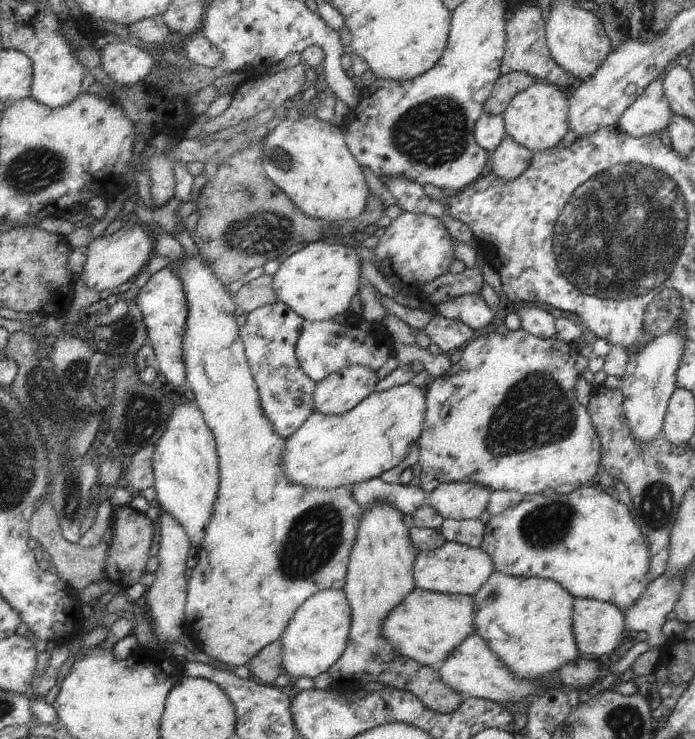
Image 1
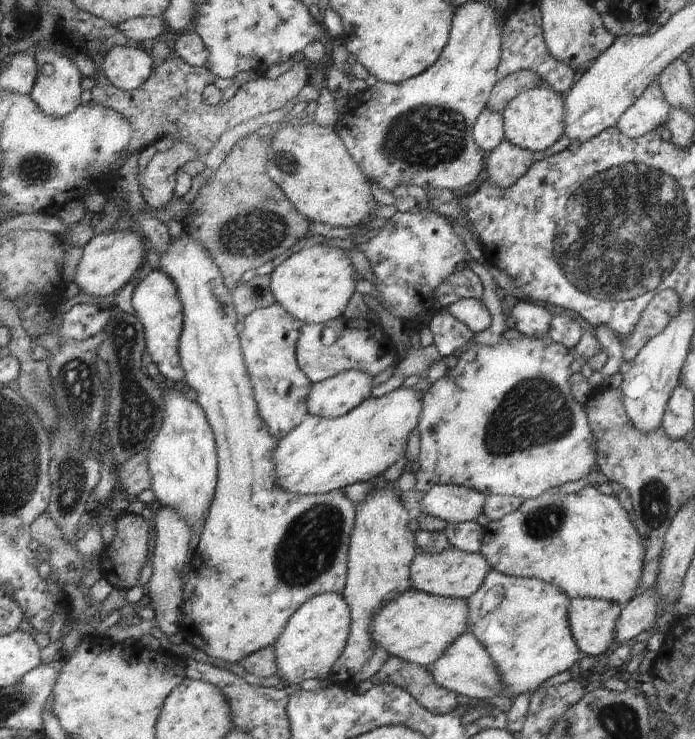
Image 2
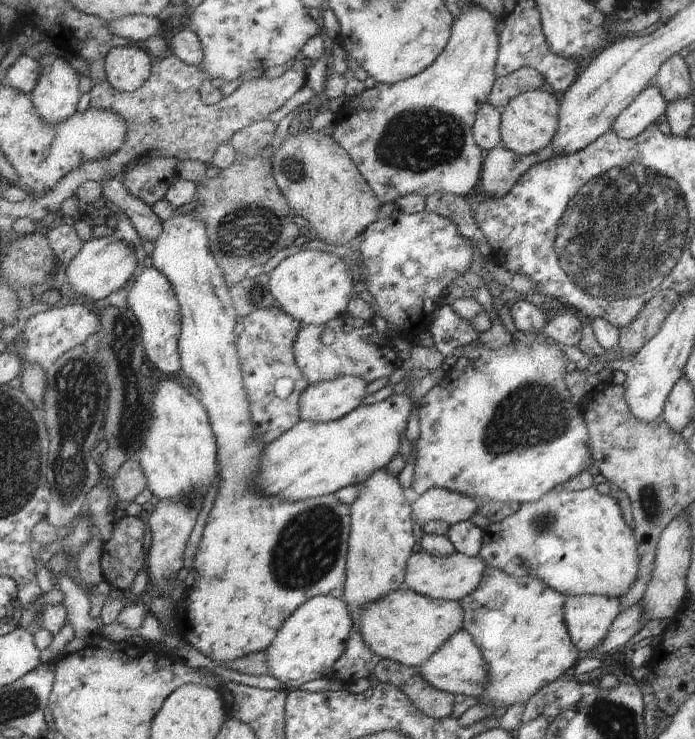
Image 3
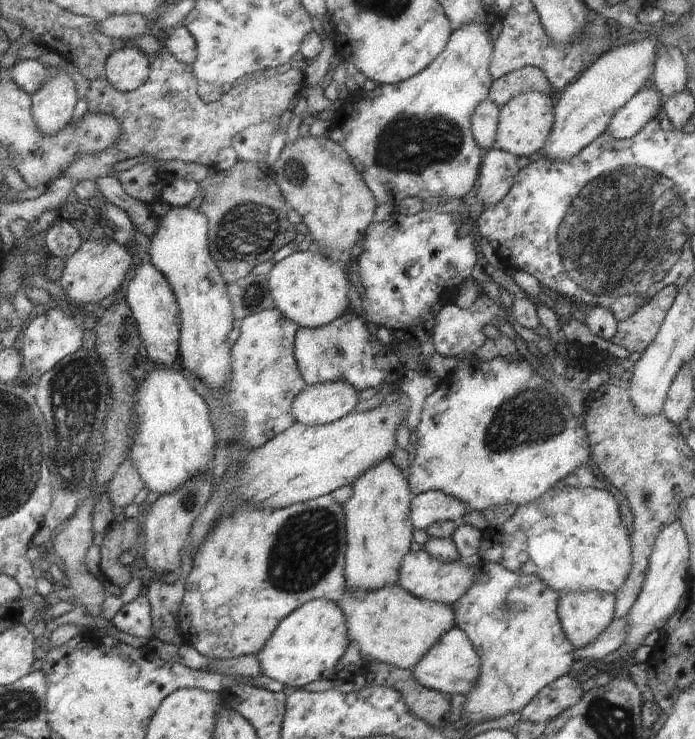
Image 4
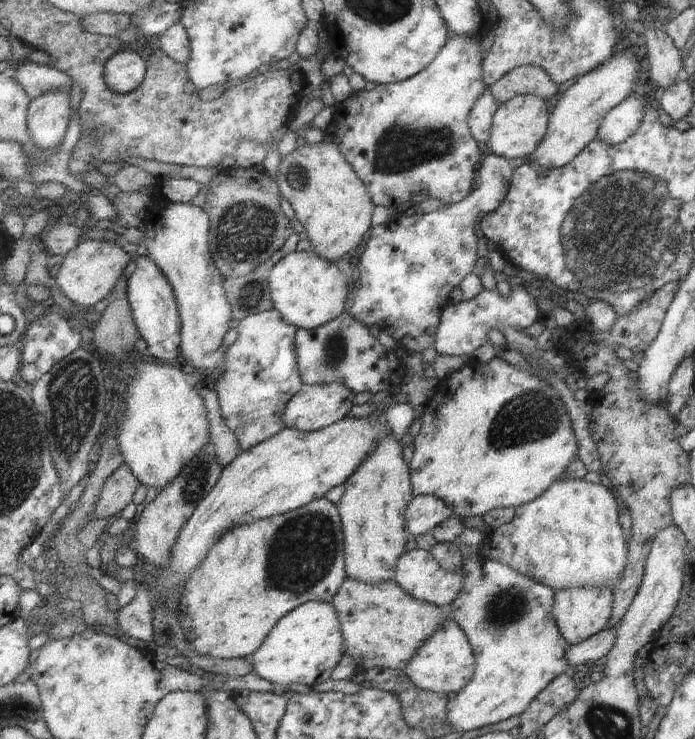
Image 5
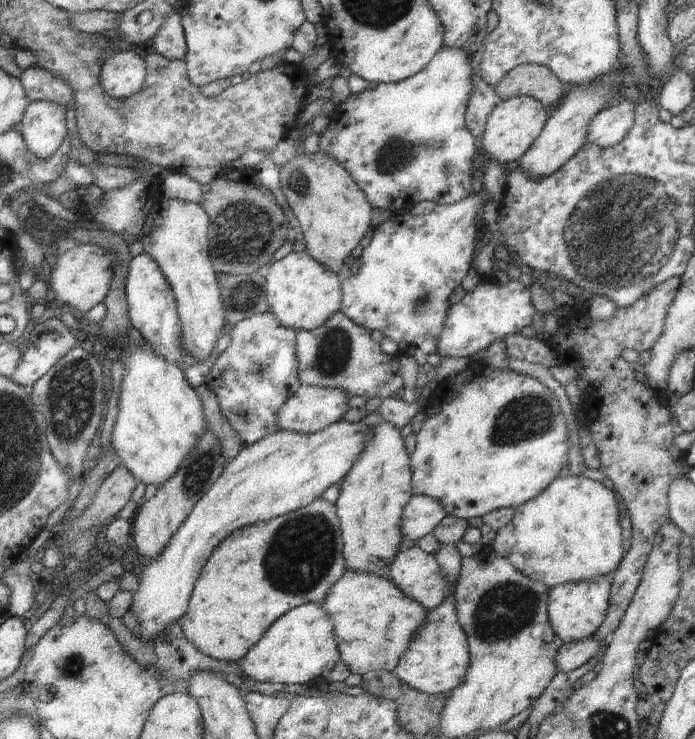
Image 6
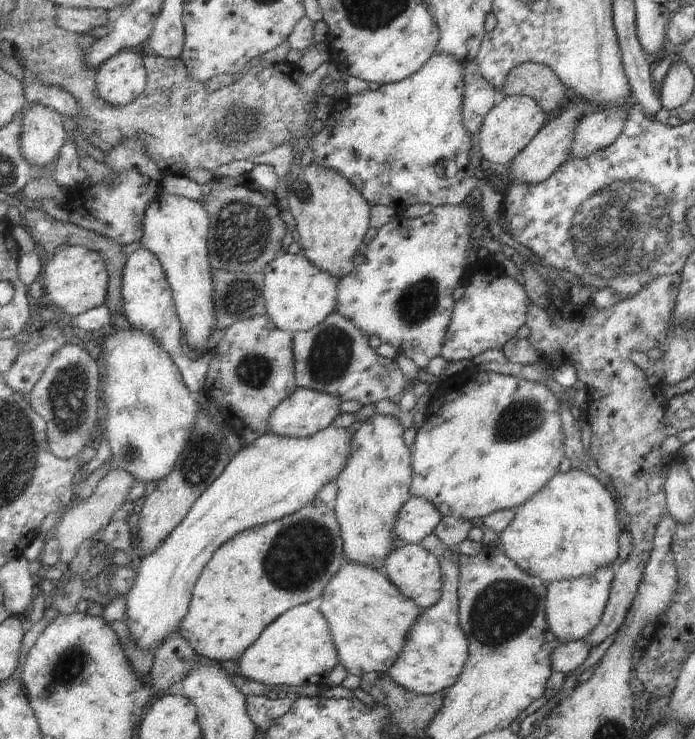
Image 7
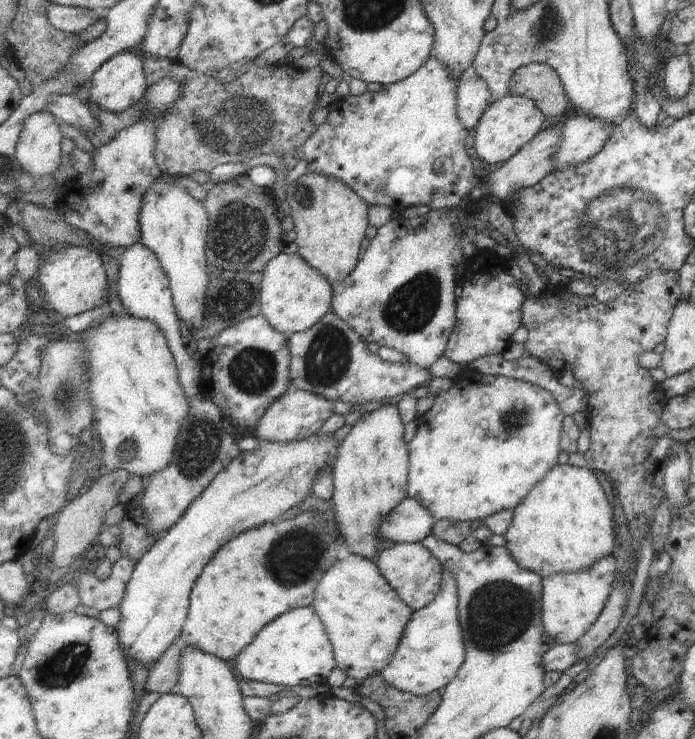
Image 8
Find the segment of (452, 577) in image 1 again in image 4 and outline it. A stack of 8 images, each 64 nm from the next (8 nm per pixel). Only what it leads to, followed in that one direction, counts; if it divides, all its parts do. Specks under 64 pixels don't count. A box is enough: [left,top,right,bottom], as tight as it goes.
[400,548,477,605]

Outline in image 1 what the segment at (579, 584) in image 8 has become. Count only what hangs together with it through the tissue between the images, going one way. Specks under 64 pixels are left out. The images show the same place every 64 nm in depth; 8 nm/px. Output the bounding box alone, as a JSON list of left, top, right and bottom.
[572,598,628,659]

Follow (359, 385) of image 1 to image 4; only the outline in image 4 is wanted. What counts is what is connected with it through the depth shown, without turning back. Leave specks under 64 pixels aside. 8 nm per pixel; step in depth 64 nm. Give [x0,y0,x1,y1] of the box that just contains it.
[294,381,363,427]

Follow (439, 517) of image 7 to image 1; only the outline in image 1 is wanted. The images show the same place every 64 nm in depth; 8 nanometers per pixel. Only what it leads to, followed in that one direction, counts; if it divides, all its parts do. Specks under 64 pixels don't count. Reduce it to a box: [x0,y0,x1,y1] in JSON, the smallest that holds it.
[428,481,494,519]

